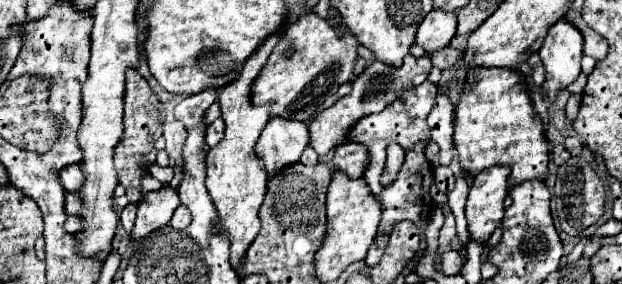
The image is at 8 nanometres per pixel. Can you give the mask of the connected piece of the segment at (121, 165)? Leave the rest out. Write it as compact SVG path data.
M127 68L125 72L125 114L123 114L123 136L115 148L115 170L119 184L125 188L125 194L129 202L139 202L141 200L141 176L145 174L145 168L137 164L135 156L143 156L153 150L155 140L163 136L163 120L165 120L165 102L159 100L159 96L153 92L151 84L133 68Z

